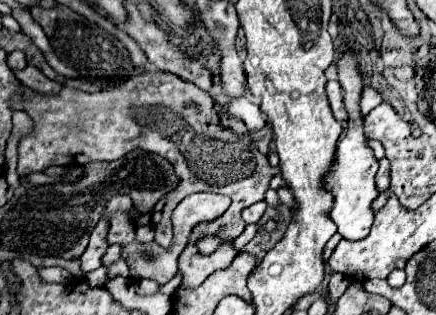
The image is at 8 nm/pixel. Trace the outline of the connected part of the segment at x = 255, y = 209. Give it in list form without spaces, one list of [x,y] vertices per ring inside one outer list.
[[[258,202],[258,204],[250,206],[250,208],[244,208],[242,210],[242,220],[246,224],[254,224],[254,222],[260,220],[260,216],[264,214],[264,210],[266,210],[266,202]]]

